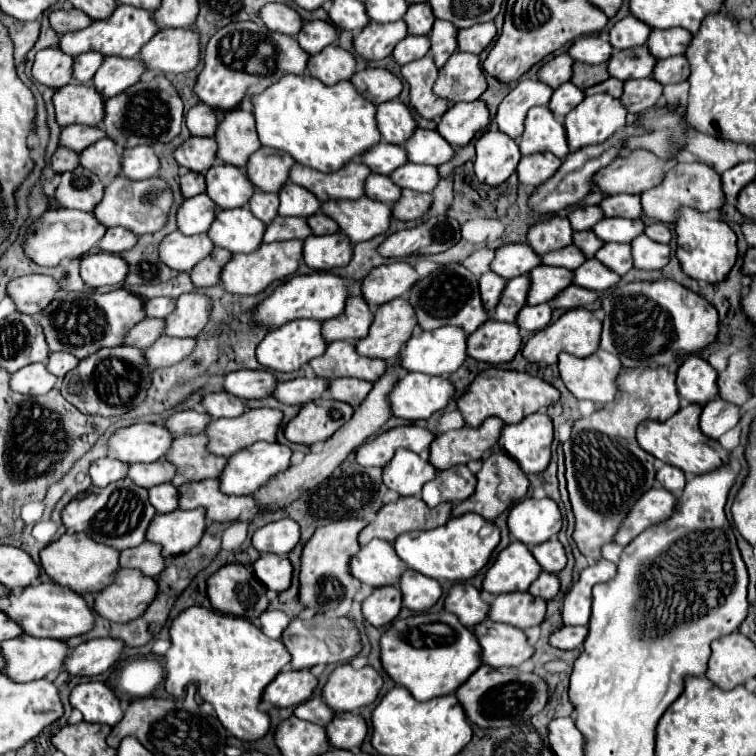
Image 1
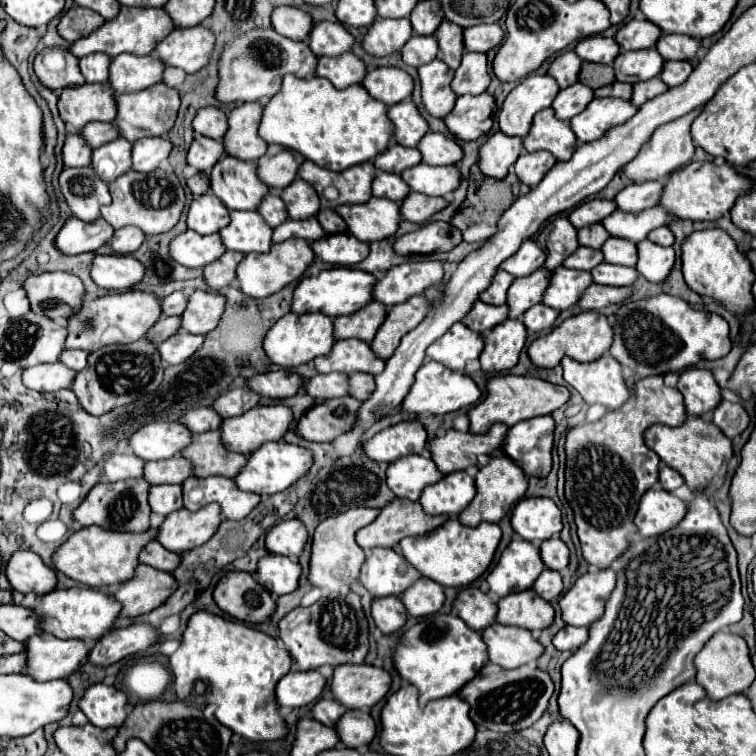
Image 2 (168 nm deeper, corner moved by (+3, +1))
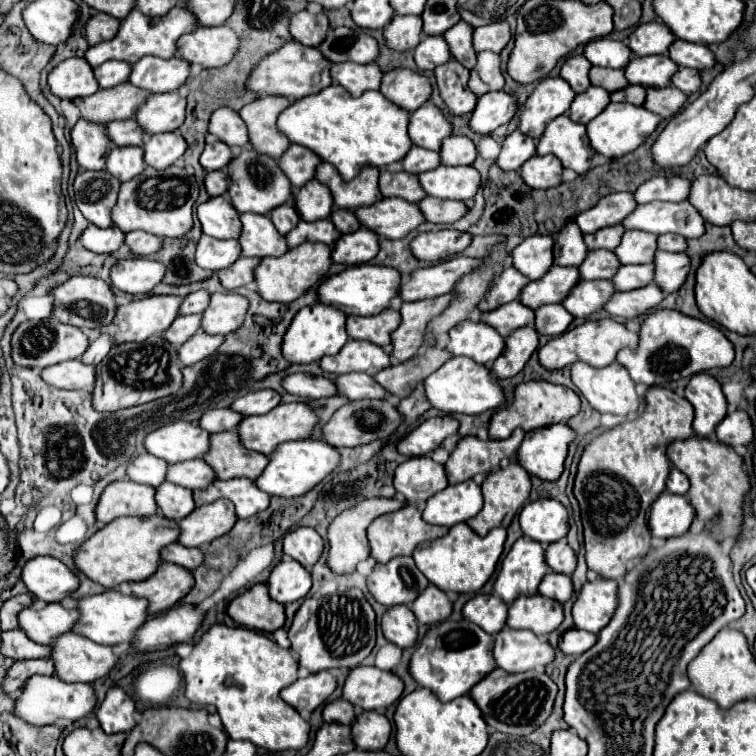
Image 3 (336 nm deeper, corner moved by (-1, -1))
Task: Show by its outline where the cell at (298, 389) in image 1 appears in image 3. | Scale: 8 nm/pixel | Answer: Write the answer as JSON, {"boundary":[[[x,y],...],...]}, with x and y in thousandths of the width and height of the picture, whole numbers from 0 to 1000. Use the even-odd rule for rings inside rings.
{"boundary":[[[452,495],[442,503],[447,521],[460,526],[460,529],[476,529],[476,526],[513,526],[513,519],[503,516],[497,503],[492,497],[481,495]]]}

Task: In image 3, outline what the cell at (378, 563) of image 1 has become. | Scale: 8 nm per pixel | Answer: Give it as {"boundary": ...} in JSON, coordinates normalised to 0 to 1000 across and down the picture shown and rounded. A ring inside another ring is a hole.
{"boundary":[[[524,735],[511,746],[497,746],[484,772],[497,796],[524,802],[550,794],[550,788],[566,775],[566,767],[542,735]]]}

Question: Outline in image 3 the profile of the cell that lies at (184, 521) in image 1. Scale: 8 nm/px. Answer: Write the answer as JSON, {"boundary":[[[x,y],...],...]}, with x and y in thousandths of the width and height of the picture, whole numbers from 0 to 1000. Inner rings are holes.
{"boundary":[[[291,659],[280,667],[259,672],[243,688],[238,688],[238,709],[235,717],[249,725],[275,722],[280,714],[302,706],[312,693],[312,680],[307,677],[307,667]]]}

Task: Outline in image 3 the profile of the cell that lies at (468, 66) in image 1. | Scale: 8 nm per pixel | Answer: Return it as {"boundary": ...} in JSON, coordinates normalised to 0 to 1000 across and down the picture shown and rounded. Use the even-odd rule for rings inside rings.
{"boundary":[[[635,69],[630,87],[622,93],[619,114],[630,127],[651,119],[664,119],[667,101],[661,93],[661,74],[651,69]]]}

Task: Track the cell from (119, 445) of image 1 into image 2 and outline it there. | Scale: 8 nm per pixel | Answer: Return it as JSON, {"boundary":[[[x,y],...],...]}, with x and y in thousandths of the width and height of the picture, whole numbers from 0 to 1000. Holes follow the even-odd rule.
{"boundary":[[[201,558],[172,579],[172,593],[190,608],[220,608],[254,585],[254,571],[238,558]]]}

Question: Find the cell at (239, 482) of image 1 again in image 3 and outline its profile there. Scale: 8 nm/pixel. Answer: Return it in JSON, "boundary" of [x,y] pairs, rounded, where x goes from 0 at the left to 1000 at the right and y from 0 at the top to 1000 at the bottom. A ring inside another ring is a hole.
{"boundary":[[[389,582],[368,587],[365,595],[357,601],[357,611],[349,624],[336,635],[336,640],[357,656],[386,659],[413,648],[426,632],[431,632],[447,616],[447,598],[437,587],[426,582]]]}

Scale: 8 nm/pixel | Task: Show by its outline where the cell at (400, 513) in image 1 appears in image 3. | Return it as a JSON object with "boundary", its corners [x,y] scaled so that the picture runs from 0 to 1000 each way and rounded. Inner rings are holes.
{"boundary":[[[537,667],[534,672],[497,685],[487,696],[489,735],[497,743],[513,743],[521,735],[542,735],[556,717],[574,714],[585,706],[577,706],[579,696],[571,696],[558,688],[558,680],[550,669]]]}

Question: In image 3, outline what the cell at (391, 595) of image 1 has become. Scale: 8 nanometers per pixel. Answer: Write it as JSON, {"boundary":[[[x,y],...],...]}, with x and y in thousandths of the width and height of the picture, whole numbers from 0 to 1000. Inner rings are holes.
{"boundary":[[[534,799],[513,804],[505,815],[505,836],[511,847],[529,857],[545,854],[553,844],[553,823],[548,810]]]}

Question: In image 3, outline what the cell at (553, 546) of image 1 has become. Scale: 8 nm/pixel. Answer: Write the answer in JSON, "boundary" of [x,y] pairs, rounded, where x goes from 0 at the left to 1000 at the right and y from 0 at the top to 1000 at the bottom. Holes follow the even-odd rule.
{"boundary":[[[741,712],[738,717],[730,717],[722,725],[722,746],[733,754],[733,757],[743,757],[743,759],[754,759],[762,751],[762,733],[759,728],[751,722],[749,712]]]}

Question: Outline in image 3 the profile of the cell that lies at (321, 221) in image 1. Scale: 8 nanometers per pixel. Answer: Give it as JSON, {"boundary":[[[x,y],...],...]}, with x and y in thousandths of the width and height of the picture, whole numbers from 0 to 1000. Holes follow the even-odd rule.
{"boundary":[[[442,275],[439,283],[437,283],[437,291],[439,291],[439,296],[444,299],[444,304],[452,307],[452,310],[460,310],[460,307],[468,307],[468,304],[476,302],[476,294],[471,291],[471,286],[468,286],[466,278]]]}

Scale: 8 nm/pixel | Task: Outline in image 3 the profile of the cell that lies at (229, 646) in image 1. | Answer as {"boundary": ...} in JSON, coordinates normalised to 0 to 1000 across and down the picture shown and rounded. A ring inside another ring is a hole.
{"boundary":[[[280,825],[257,852],[254,865],[238,873],[238,889],[243,892],[243,902],[246,902],[243,910],[246,923],[262,934],[283,934],[307,979],[328,979],[336,987],[352,989],[357,995],[370,995],[384,989],[397,992],[407,981],[407,971],[410,971],[407,955],[384,931],[378,931],[370,923],[370,913],[394,897],[392,886],[394,886],[394,876],[389,873],[384,860],[370,857],[352,839],[328,833],[323,828],[304,831],[299,825]]]}

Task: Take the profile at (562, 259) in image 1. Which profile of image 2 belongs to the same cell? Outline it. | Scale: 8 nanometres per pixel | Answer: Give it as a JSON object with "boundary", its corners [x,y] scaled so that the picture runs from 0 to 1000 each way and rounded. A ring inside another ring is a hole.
{"boundary":[[[767,325],[754,341],[746,344],[746,352],[757,354],[757,357],[775,357],[775,360],[780,360],[783,354],[788,354],[796,347],[799,347],[799,339],[796,339],[794,331]]]}

